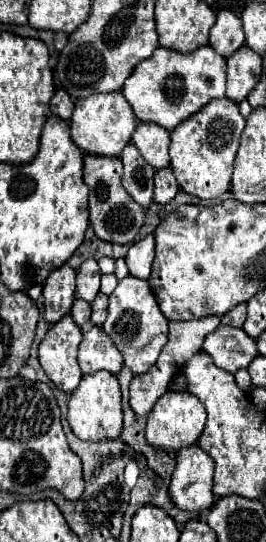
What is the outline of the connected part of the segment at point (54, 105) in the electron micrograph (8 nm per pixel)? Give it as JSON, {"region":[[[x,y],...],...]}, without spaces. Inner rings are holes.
{"region":[[[57,90],[57,92],[55,92],[55,96],[51,98],[49,108],[51,108],[51,114],[59,116],[61,120],[65,120],[65,122],[71,120],[73,102],[71,102],[71,98],[69,98],[69,94],[67,94],[65,90]]]}

